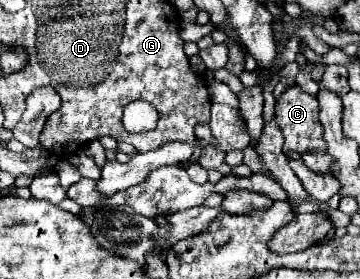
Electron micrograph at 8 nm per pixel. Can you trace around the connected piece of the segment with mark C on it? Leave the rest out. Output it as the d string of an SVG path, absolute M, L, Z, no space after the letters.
M297 84L289 86L275 104L275 122L283 132L283 152L325 154L323 128L319 122L319 100L303 92Z

